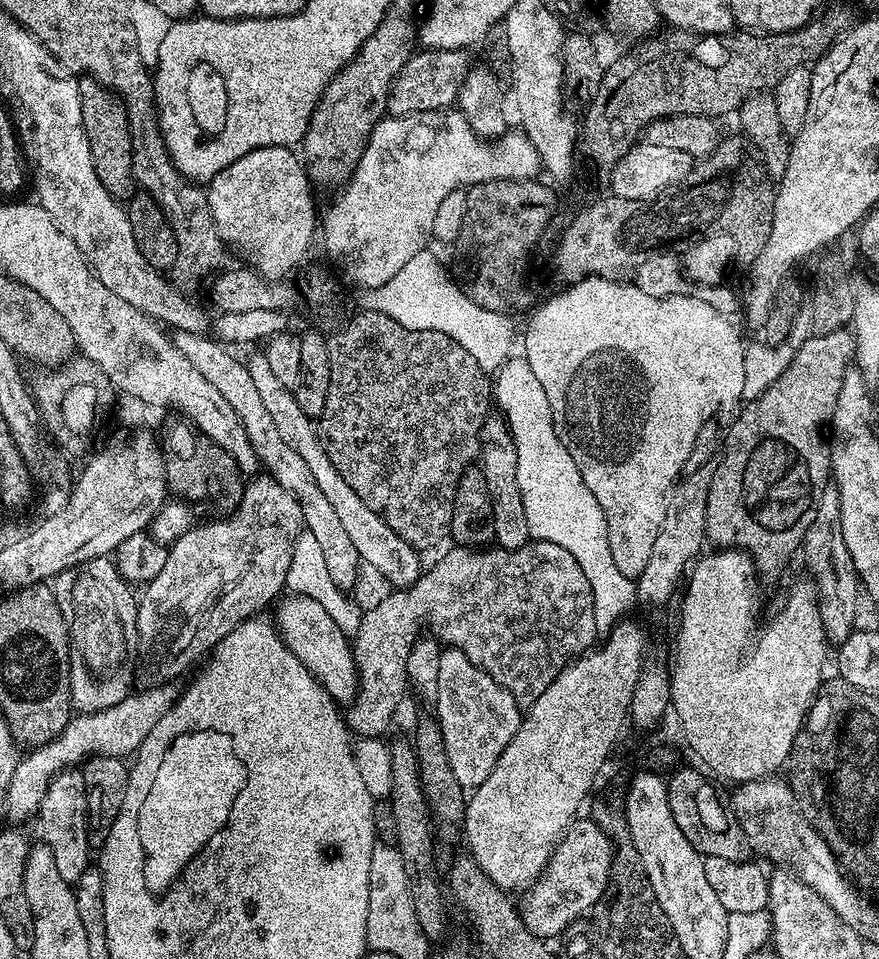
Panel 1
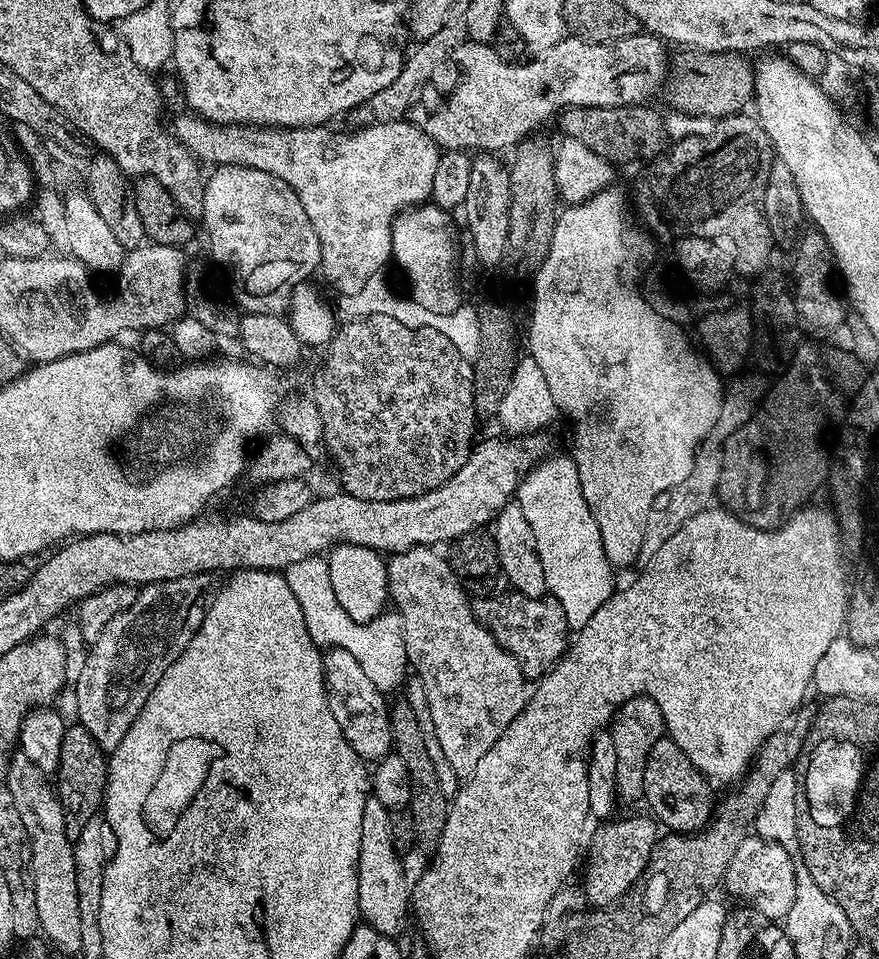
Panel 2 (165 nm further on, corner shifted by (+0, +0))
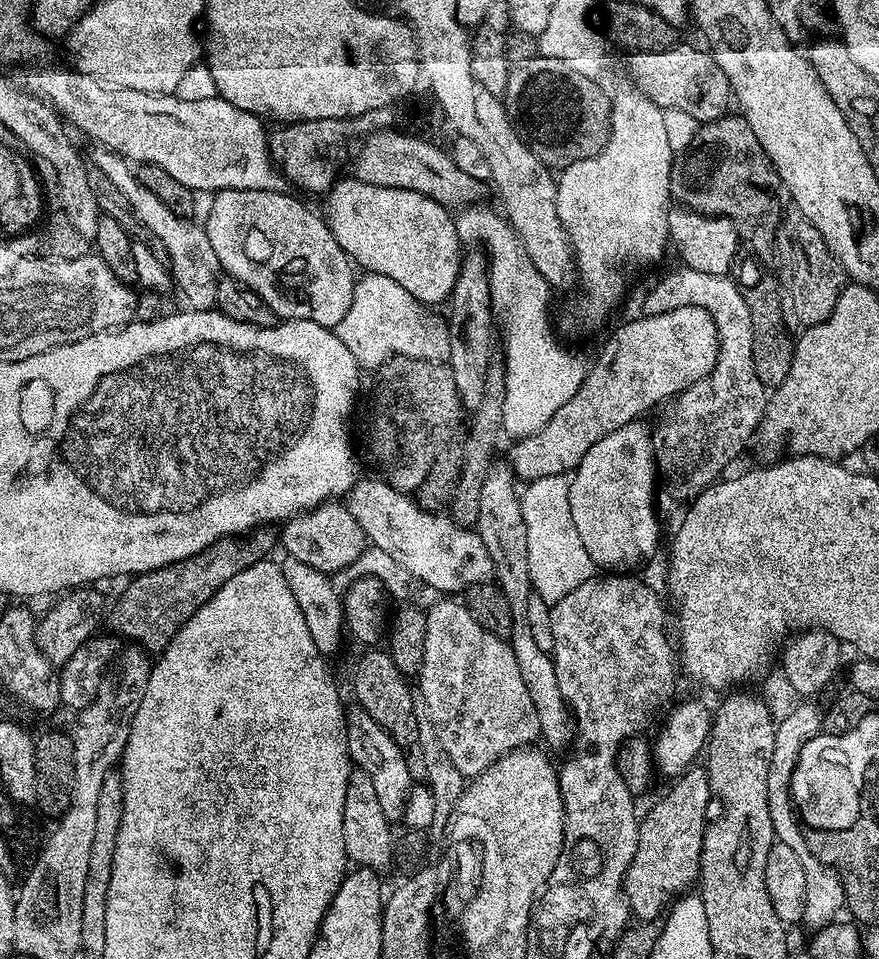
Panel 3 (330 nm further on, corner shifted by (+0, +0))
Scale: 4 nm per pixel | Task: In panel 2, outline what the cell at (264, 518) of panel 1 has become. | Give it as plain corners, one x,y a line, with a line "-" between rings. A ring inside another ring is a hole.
203,575
183,576
143,585
134,606
110,618
106,630
91,641
92,649
76,676
76,716
79,727
86,729
105,754
111,754
126,738
126,730
134,726
134,718
146,706
150,690
200,629
206,611
204,580

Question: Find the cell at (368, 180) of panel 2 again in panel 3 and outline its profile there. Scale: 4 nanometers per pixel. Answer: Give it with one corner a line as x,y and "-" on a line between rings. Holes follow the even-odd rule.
32,66
27,69
28,72
22,81
24,91
31,96
36,96
37,99
44,101
52,107
56,115
63,118
73,129
77,128
80,132
85,132
90,139
93,140
93,145
106,148
109,152
117,152
119,156
124,157
129,162
135,162
137,165
153,164
154,166
162,166
162,170
166,170
166,174
178,178
178,182
182,182
182,186
192,189
193,193
201,194
200,192
208,192
207,194
215,194
222,190
270,190
271,192
282,192
286,188
286,180
281,173
281,169
274,163
274,156
268,153
268,136
264,133
261,117
250,114
246,110
238,110
238,106
234,106
230,102
221,100
219,95
211,94
212,96
204,96
201,100
183,100
180,94
150,94
142,90
126,90
122,86
114,86
107,84
101,80
96,80
92,76
87,76
75,70
67,72
64,68
40,68
44,66

